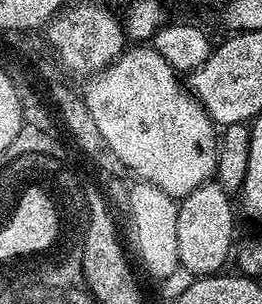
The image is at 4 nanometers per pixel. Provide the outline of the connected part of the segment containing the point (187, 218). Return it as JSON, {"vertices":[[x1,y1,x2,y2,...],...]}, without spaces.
{"vertices":[[215,181,203,183,194,193,179,200,178,261,194,277,218,275,230,263,234,251,232,234,236,231,236,215,232,212,233,196]]}

